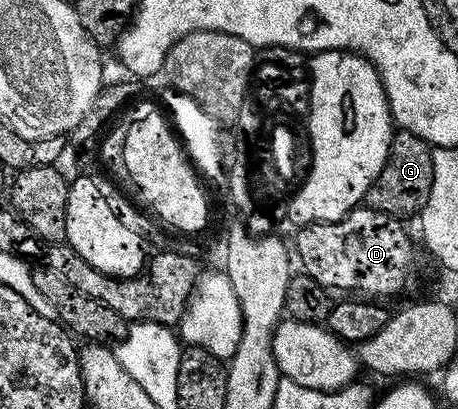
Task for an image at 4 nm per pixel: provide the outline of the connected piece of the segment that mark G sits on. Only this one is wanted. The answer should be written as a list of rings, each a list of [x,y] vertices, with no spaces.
[[[396,131],[391,137],[385,166],[381,166],[381,174],[377,174],[367,191],[366,207],[406,221],[407,216],[418,217],[425,202],[429,202],[429,190],[433,190],[432,145],[426,144],[420,136],[412,132]]]

